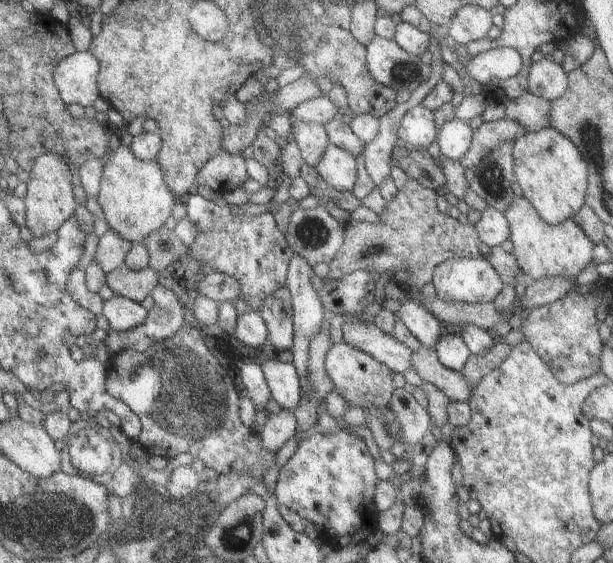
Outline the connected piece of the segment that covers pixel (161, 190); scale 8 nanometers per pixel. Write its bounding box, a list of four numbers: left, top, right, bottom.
[97,146,174,243]

